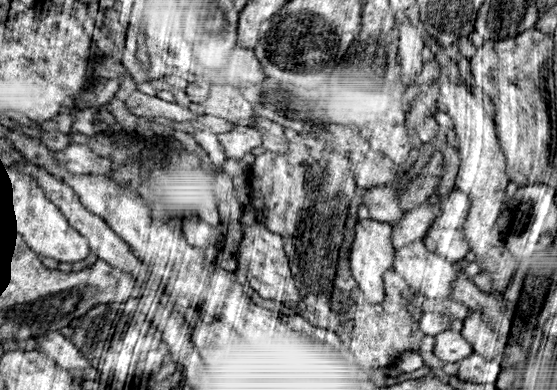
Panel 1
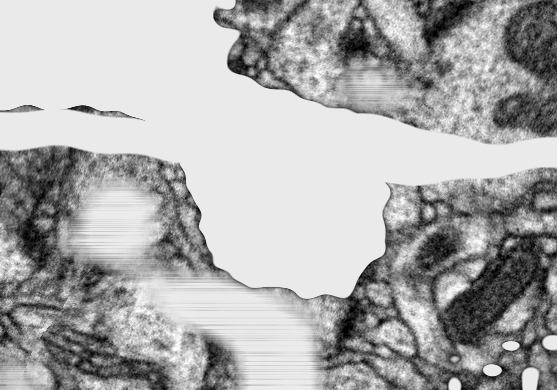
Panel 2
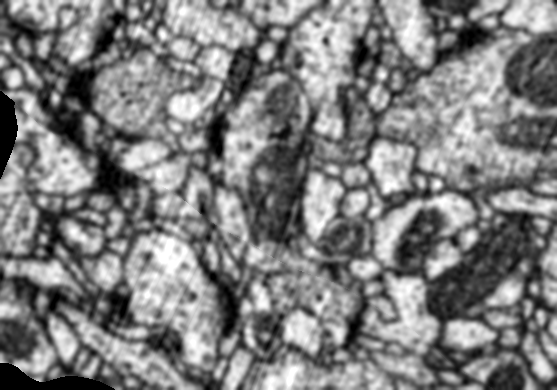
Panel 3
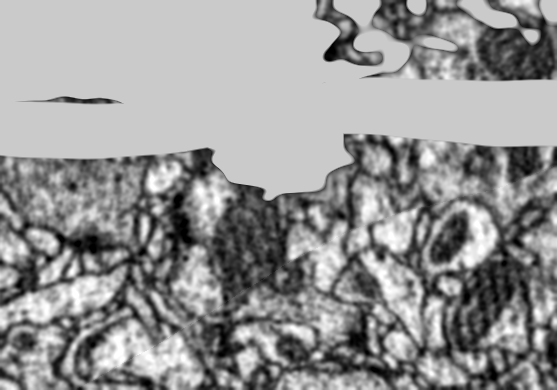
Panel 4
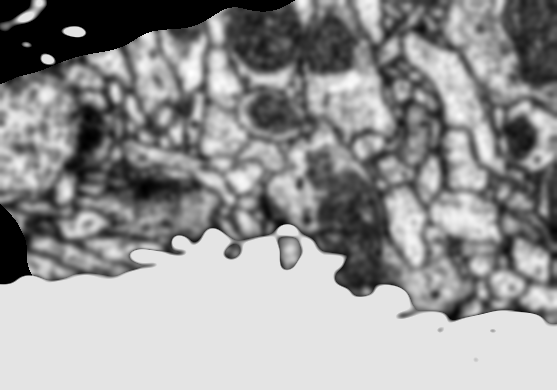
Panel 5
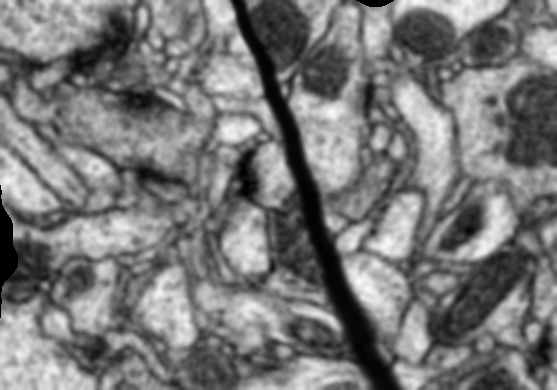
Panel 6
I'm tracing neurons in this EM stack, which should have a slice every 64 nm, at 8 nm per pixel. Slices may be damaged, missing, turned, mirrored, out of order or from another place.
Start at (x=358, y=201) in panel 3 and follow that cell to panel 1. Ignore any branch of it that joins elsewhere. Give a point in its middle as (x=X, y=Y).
(x=414, y=224)

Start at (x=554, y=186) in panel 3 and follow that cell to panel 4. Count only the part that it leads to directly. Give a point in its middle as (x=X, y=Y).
(x=530, y=217)

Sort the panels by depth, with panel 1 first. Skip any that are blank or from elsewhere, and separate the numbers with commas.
1, 5, 6, 4, 2, 3

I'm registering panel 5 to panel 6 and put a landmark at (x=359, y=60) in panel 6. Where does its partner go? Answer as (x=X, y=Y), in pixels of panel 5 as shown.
(x=356, y=27)

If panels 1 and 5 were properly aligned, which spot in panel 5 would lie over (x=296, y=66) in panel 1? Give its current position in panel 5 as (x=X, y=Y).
(x=267, y=59)

